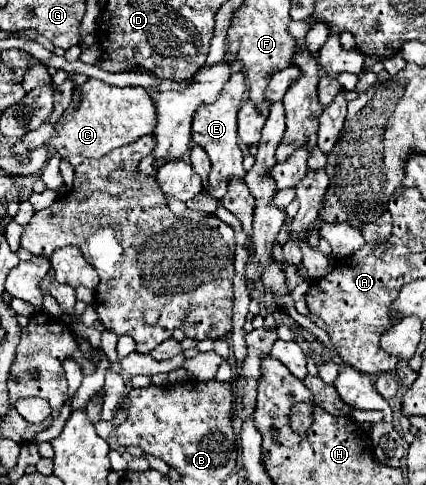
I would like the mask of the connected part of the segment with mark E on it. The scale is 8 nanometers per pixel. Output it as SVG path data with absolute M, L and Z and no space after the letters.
M235 73L227 85L223 87L223 93L219 95L219 101L211 103L211 105L203 105L203 109L199 109L199 113L195 113L193 117L193 129L191 129L191 139L195 145L203 147L211 159L211 173L209 173L209 195L215 199L221 199L227 189L229 189L229 181L241 179L245 177L245 169L241 165L243 161L243 153L239 149L239 141L237 141L237 111L241 107L241 99L245 93L245 77L243 73Z

